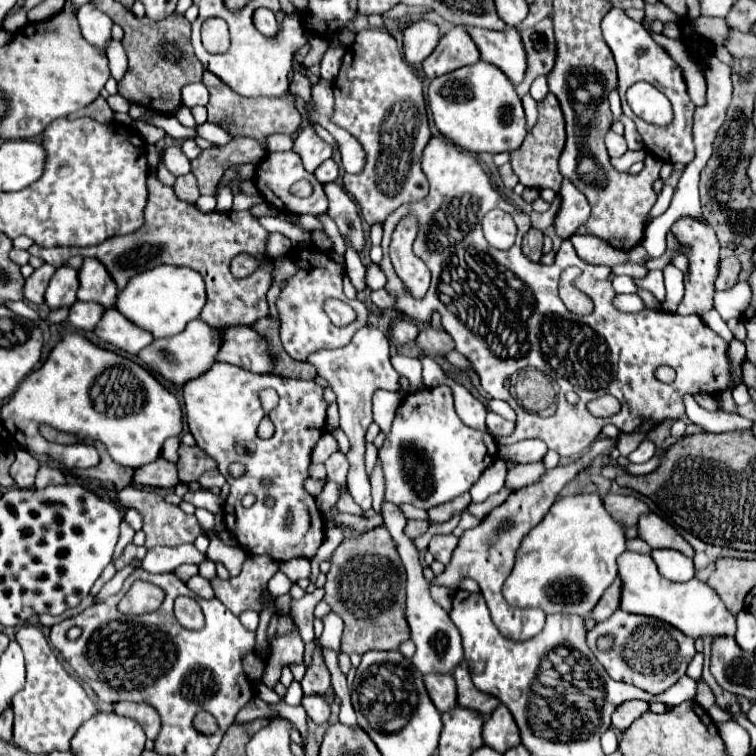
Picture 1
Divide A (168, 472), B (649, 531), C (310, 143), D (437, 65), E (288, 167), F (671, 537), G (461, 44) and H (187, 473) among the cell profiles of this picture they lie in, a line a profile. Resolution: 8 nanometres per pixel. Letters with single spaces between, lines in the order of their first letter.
A
B F
C
D G
E
H

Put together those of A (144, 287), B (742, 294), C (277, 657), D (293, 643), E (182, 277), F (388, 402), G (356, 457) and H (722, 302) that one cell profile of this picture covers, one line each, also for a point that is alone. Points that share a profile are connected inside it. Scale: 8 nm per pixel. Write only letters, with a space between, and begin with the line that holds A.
A E
B H
C D
F
G

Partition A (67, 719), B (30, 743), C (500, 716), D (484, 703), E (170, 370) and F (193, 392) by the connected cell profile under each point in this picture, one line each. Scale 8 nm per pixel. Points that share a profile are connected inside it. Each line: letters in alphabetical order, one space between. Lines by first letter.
A B
C
D
E
F

